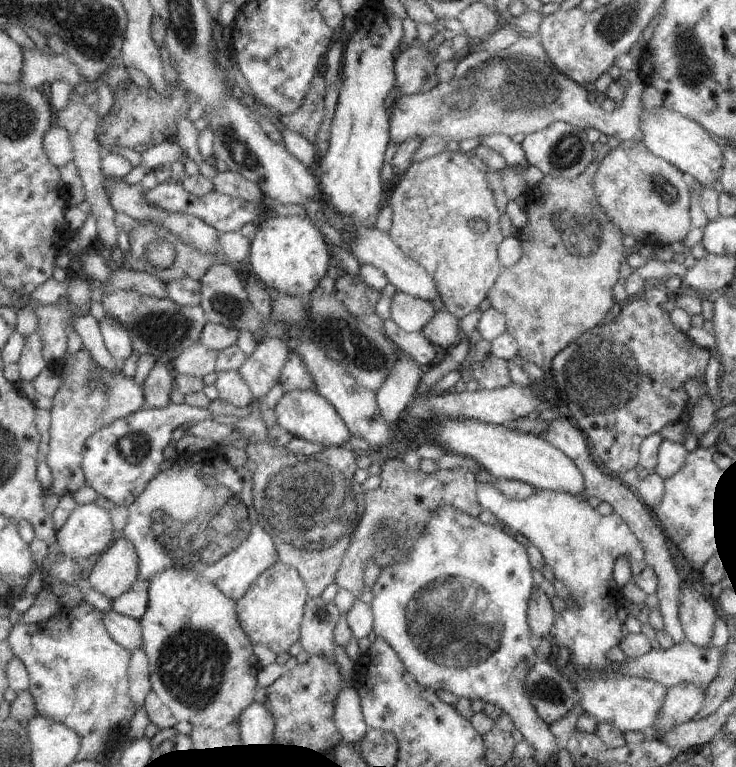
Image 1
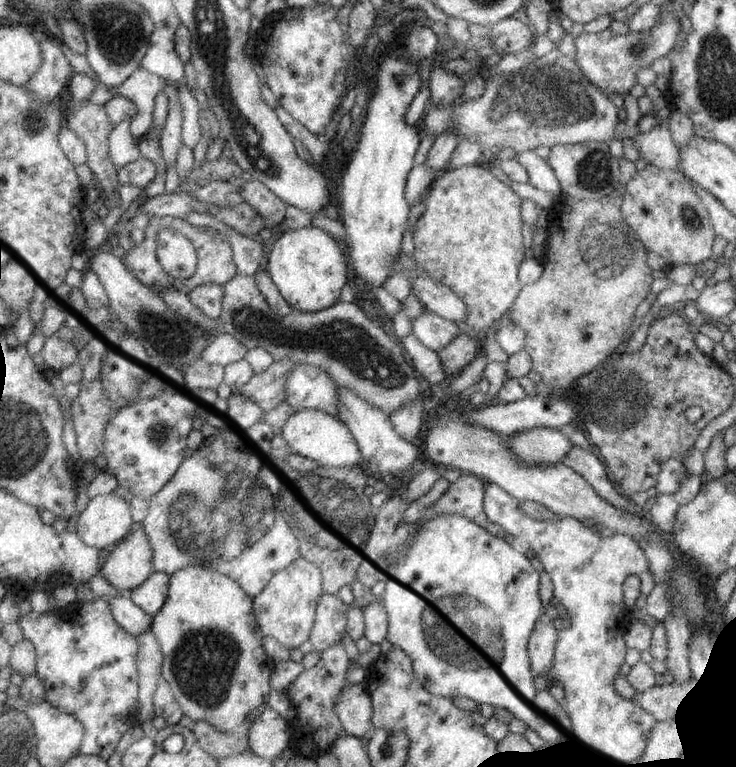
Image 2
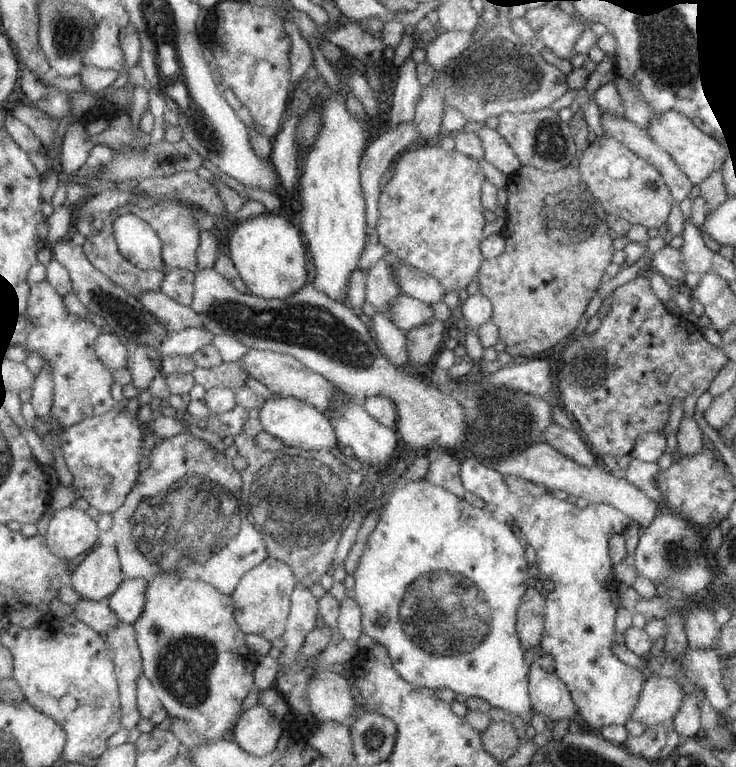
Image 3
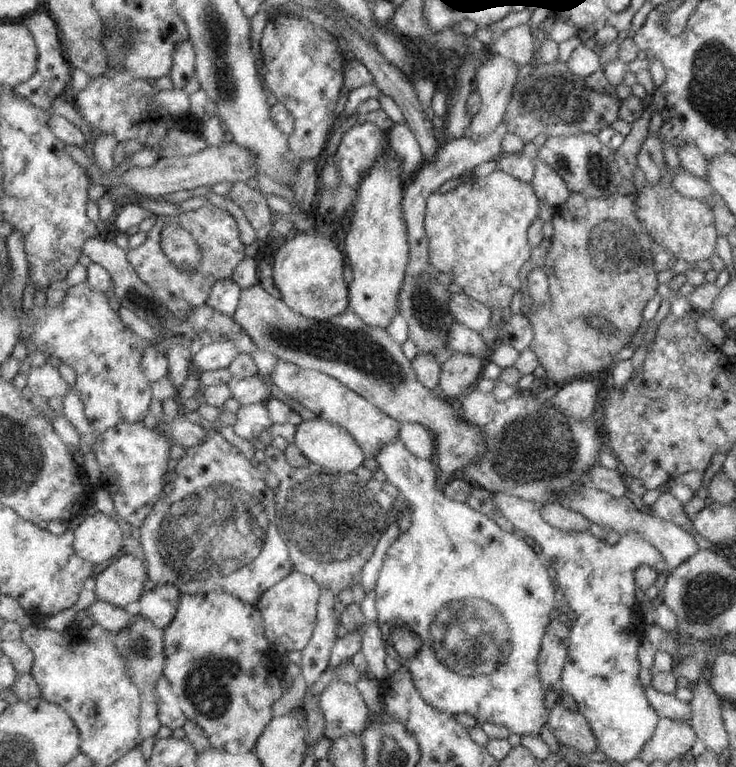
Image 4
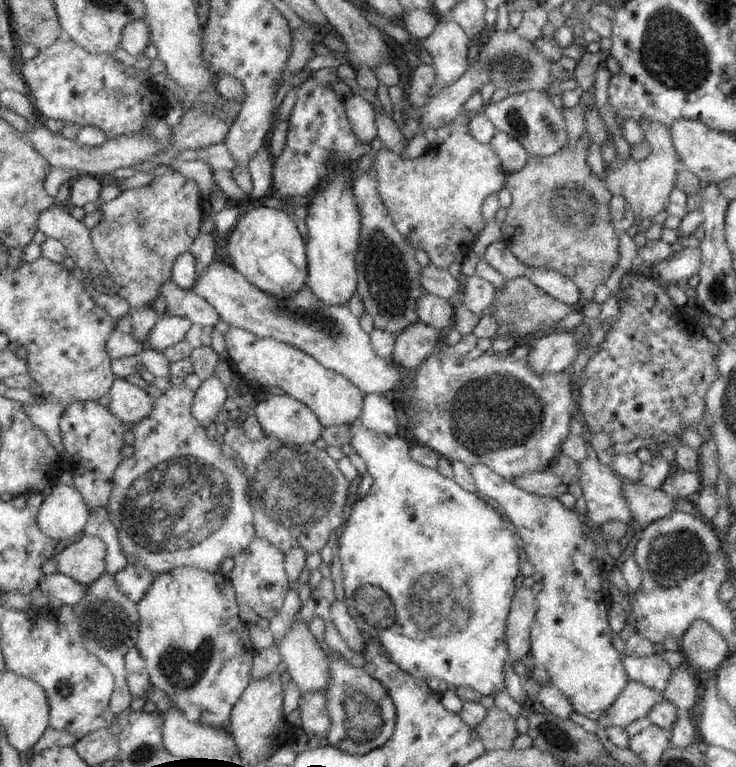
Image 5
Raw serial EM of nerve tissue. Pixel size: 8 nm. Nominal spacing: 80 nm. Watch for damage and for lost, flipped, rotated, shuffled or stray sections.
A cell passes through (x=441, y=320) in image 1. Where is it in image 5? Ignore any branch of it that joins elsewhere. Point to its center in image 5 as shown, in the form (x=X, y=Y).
(x=415, y=343)

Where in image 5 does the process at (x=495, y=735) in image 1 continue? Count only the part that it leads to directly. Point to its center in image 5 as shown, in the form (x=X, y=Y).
(x=497, y=731)

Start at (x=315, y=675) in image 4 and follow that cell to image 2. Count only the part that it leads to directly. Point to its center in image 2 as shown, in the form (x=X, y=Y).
(x=331, y=617)

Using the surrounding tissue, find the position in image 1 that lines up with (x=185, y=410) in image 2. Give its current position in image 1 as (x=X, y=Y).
(x=157, y=423)

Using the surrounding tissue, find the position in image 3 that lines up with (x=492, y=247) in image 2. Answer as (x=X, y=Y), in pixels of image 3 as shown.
(x=454, y=224)

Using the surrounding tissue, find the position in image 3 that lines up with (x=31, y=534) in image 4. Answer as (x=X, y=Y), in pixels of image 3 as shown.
(x=1, y=533)

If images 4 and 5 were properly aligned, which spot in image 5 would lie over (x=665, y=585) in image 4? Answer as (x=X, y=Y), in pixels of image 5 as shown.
(x=634, y=546)

